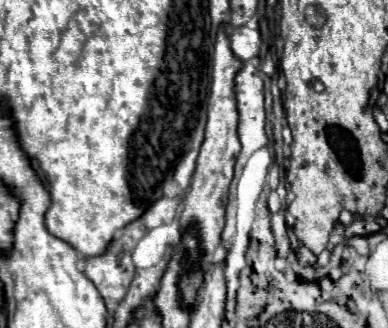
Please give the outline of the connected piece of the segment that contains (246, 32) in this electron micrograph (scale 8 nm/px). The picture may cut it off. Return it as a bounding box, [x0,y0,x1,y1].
[230,26,260,62]

